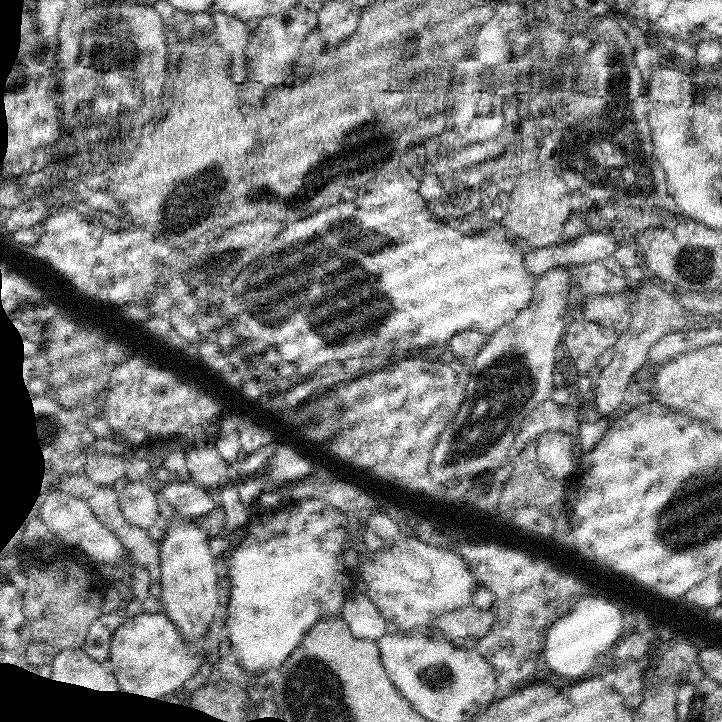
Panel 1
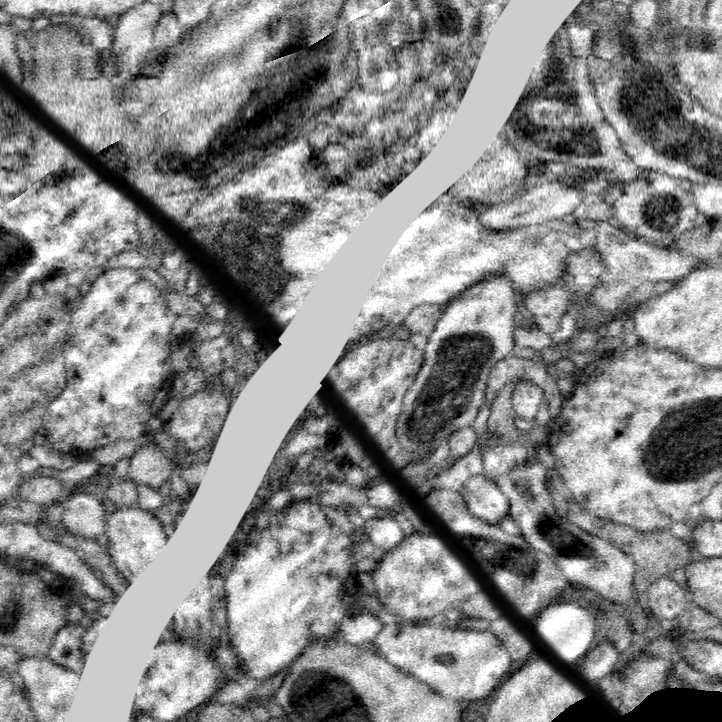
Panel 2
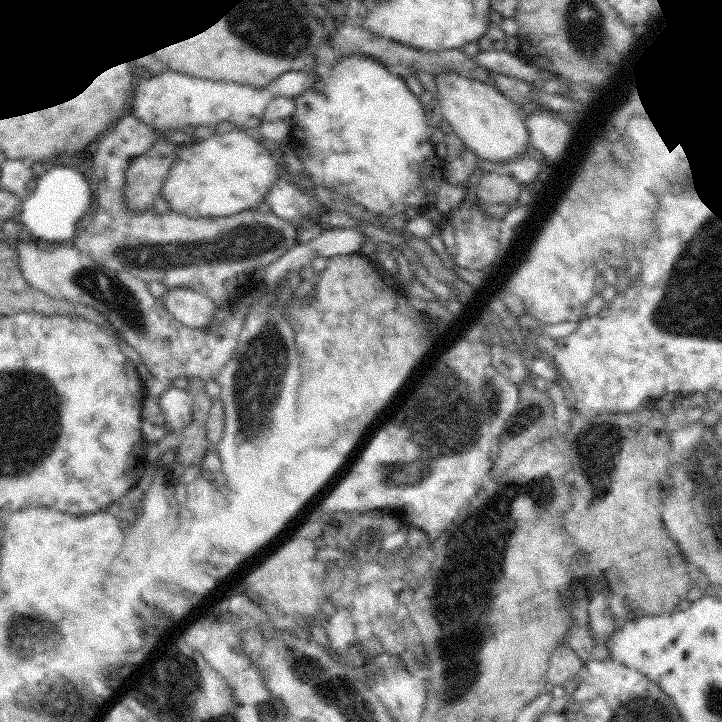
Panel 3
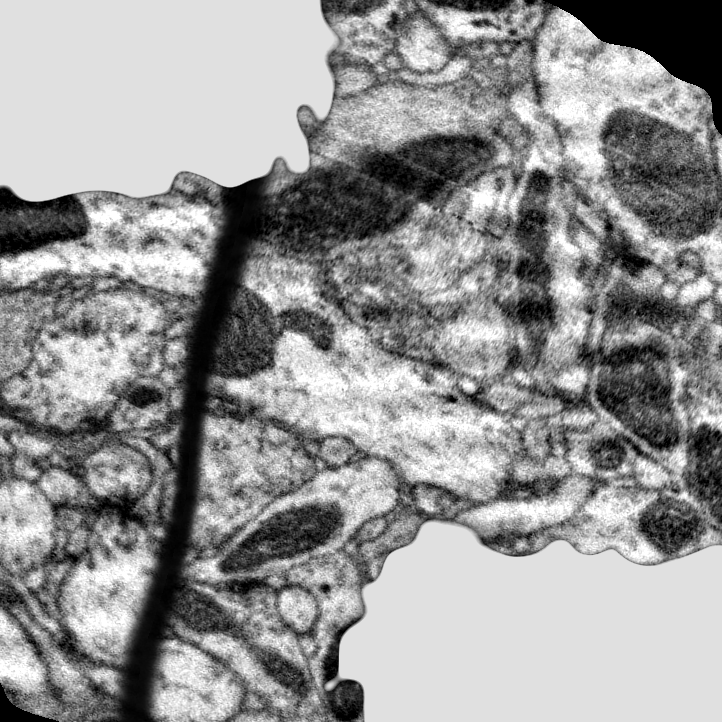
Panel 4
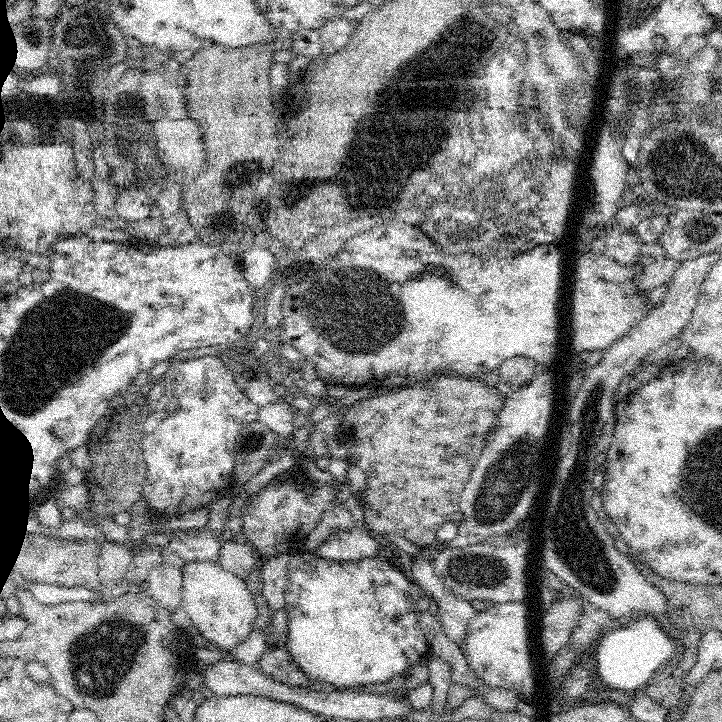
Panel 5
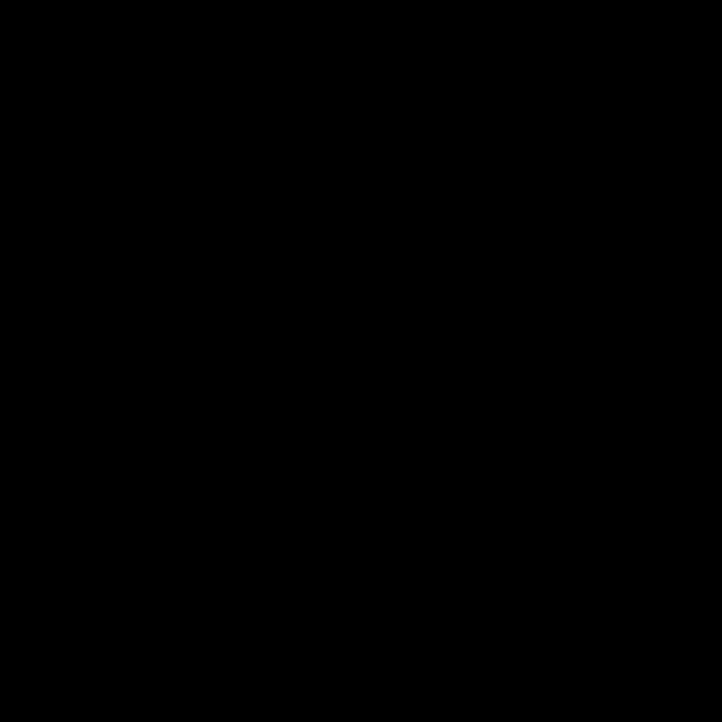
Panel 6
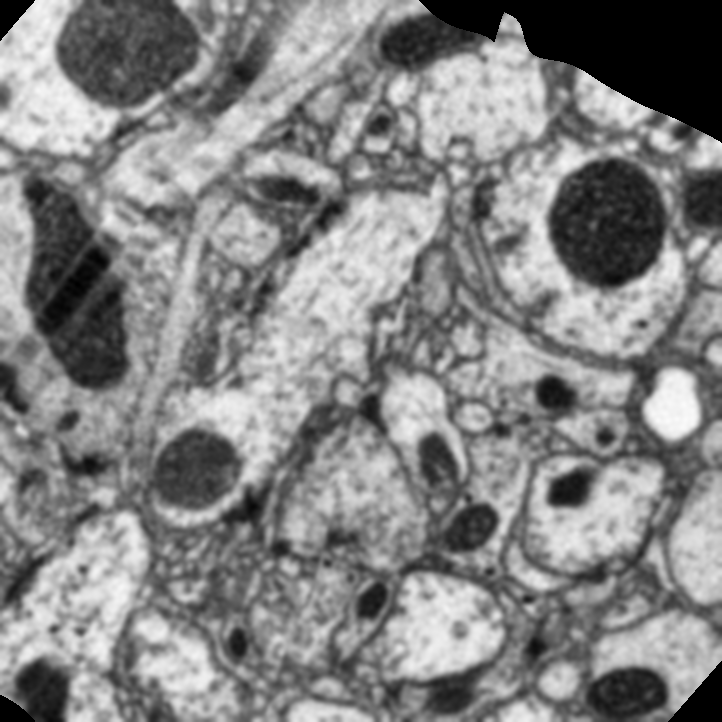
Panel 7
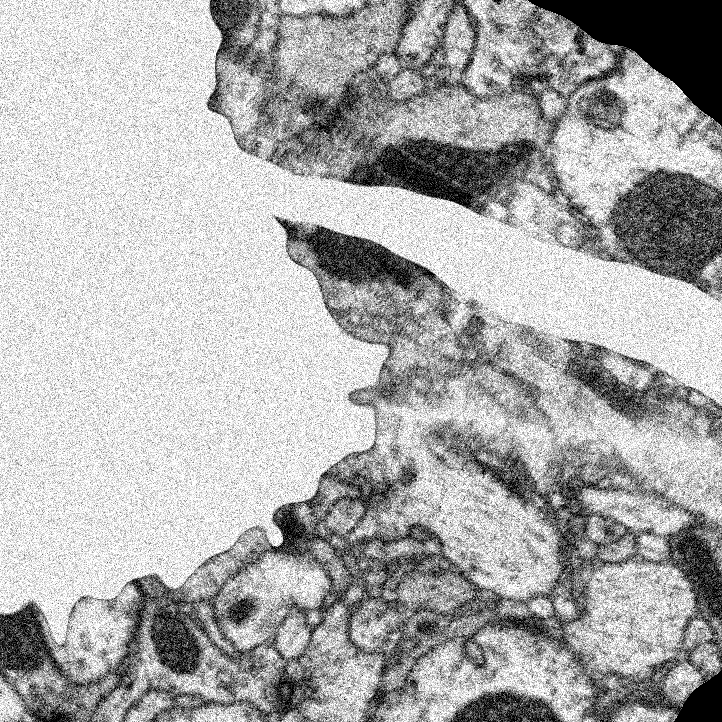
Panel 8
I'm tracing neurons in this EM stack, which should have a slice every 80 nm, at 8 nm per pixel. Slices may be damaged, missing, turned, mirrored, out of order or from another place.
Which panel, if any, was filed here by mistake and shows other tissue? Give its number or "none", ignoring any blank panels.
none

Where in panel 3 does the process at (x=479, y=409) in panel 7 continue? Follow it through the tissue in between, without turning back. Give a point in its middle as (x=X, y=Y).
(x=190, y=307)

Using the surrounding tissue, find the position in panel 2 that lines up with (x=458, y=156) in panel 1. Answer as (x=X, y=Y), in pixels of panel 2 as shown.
(x=361, y=114)

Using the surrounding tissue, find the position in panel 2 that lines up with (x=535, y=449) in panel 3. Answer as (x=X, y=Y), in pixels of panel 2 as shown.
(x=163, y=194)

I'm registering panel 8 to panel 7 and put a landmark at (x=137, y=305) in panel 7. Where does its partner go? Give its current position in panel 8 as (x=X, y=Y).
(x=393, y=303)

